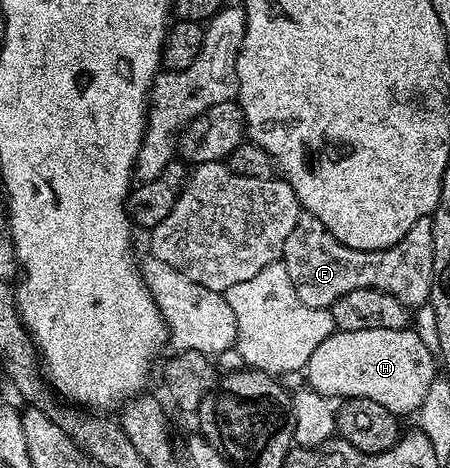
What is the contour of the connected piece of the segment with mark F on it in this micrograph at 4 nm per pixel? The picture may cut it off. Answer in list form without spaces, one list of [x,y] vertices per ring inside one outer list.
[[[301,212],[280,261],[285,263],[287,276],[291,276],[291,284],[295,284],[295,292],[307,308],[330,309],[347,292],[359,288],[382,290],[398,298],[406,308],[418,308],[428,303],[433,287],[433,219],[415,220],[411,232],[391,248],[356,250],[335,240],[315,216]]]

